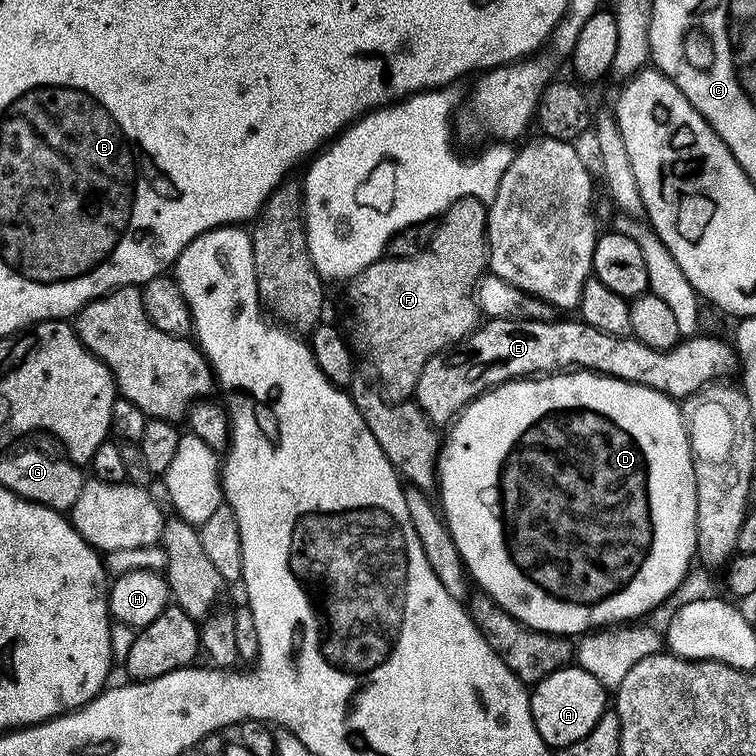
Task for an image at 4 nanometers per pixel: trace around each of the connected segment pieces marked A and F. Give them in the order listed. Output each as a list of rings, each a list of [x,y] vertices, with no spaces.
[[[579,666],[562,667],[557,672],[535,681],[530,699],[534,726],[538,734],[553,750],[577,741],[578,738],[584,738],[606,715],[604,695],[606,689],[600,684],[598,678]]]
[[[472,196],[462,198],[448,207],[448,211],[439,217],[438,223],[440,225],[436,228],[436,237],[425,252],[408,256],[405,260],[374,260],[350,284],[353,290],[368,290],[362,310],[362,332],[368,332],[368,342],[372,342],[370,348],[374,352],[367,352],[363,359],[372,364],[392,398],[411,397],[429,358],[441,355],[445,350],[452,350],[448,348],[455,349],[460,341],[476,331],[482,320],[477,301],[476,304],[472,301],[472,291],[480,275],[482,280],[488,266],[488,210],[485,201],[476,200]]]

